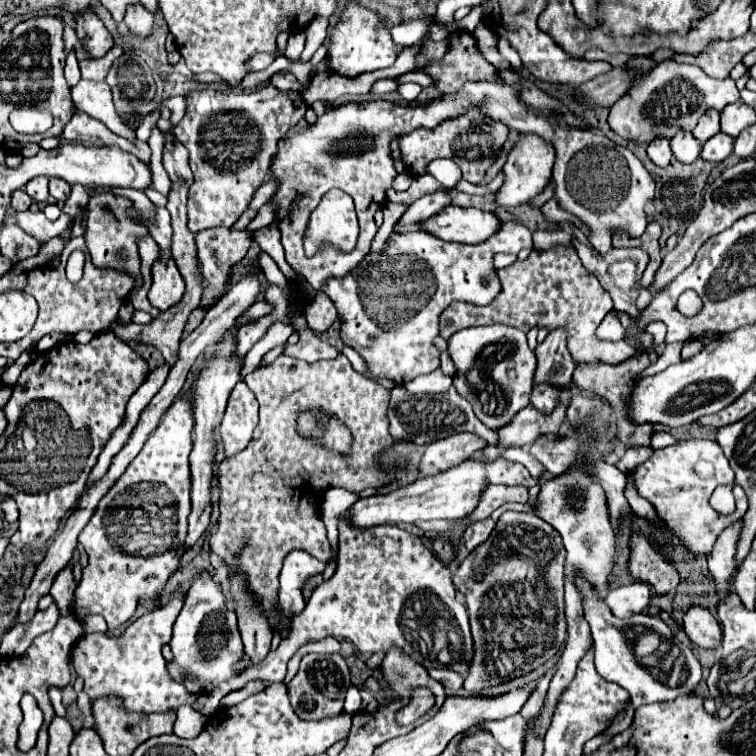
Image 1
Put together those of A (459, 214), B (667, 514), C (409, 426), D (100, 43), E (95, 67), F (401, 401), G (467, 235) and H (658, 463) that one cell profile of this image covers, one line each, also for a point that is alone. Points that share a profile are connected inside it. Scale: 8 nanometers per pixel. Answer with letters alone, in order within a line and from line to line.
A G
B H
C F
D
E

